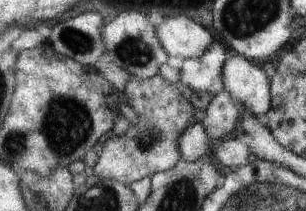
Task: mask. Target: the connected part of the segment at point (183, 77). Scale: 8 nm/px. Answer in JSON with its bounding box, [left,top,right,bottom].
[177,36,227,100]

